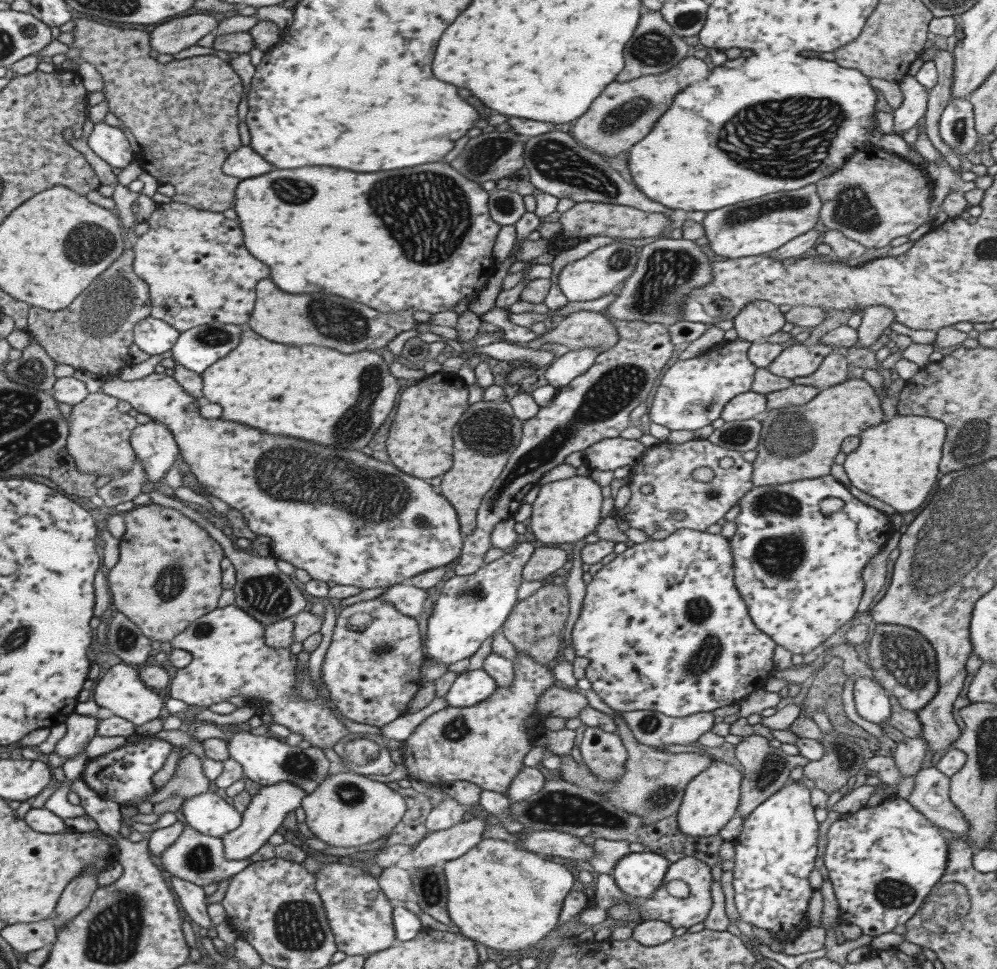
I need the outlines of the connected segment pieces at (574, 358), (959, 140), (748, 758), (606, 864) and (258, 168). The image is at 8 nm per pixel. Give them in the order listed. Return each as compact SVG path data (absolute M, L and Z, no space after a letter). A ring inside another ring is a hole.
M580 348L559 356L545 367L544 378L547 385L556 390L563 388L574 378L581 376L593 364L599 353L600 350L596 348Z
M967 97L947 101L938 120L939 139L955 153L965 156L979 137L974 129L971 103Z
M752 734L743 737L733 748L735 758L741 767L740 774L740 799L736 808L737 816L744 819L756 806L759 806L768 796L775 794L789 781L789 773L792 769L803 767L809 762L804 756L789 755L769 746L765 737Z
M595 839L592 844L594 855L588 858L589 866L592 866L595 872L611 874L616 860L630 853L629 843L627 840Z
M241 146L223 161L222 172L237 180L243 180L251 176L259 176L271 170L271 164L267 164L251 147Z

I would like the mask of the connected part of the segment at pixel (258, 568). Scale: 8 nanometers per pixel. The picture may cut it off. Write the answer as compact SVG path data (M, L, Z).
M155 490L149 491L148 495L153 504L173 508L173 510L181 512L183 516L187 516L189 520L193 520L193 522L199 524L199 527L203 528L209 534L209 537L213 538L219 544L224 558L227 558L231 562L235 571L235 584L230 588L235 594L233 604L243 609L243 612L246 612L247 616L251 616L253 620L257 620L261 626L267 627L275 624L275 622L279 622L279 620L292 618L295 614L303 610L303 607L307 604L305 599L303 599L303 595L291 583L289 575L281 573L276 568L275 560L271 556L261 558L252 551L237 551L234 549L231 540L220 529L212 526L202 515L188 508L185 503L168 498Z

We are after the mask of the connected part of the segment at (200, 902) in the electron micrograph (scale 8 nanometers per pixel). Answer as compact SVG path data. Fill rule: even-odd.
M171 876L171 888L177 894L177 900L181 904L181 910L191 920L196 928L209 928L211 921L206 913L205 895L202 887L186 880Z

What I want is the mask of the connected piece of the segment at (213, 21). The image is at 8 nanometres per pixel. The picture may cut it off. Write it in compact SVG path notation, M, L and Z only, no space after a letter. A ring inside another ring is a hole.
M191 14L154 27L148 34L152 54L177 54L213 31L218 21L217 15Z

